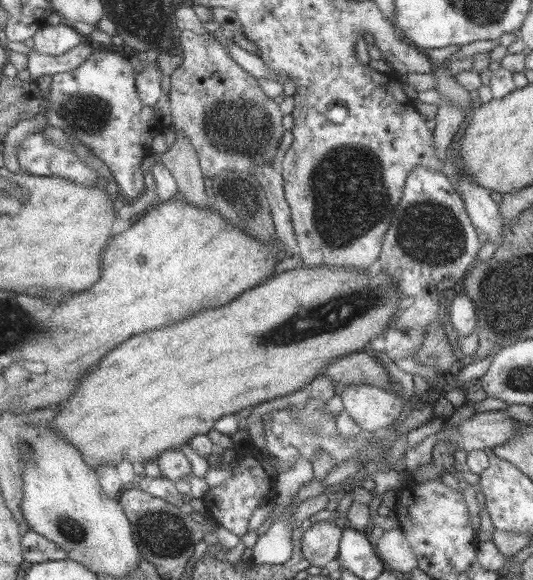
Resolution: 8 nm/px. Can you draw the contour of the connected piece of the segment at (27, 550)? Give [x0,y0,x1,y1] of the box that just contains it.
[20,529,67,564]

